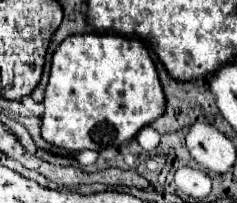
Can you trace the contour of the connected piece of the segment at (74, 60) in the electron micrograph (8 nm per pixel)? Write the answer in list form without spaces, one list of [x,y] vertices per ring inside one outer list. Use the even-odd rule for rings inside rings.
[[[76,34],[68,36],[52,58],[52,70],[48,88],[44,94],[44,116],[42,116],[42,138],[58,148],[80,152],[80,150],[104,150],[118,148],[122,142],[132,140],[140,128],[148,126],[164,114],[164,92],[154,68],[154,62],[138,38],[126,38],[118,34]]]

